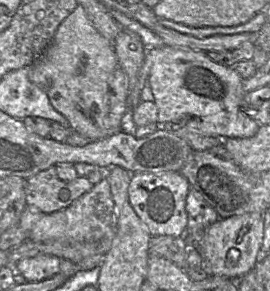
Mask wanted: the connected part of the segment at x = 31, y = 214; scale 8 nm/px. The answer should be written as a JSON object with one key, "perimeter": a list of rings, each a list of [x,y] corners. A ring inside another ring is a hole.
{"perimeter":[[[104,176],[93,188],[74,200],[70,206],[53,213],[43,213],[35,207],[27,206],[21,215],[19,227],[25,232],[27,241],[78,241],[91,242],[117,229],[116,208],[110,185]]]}

